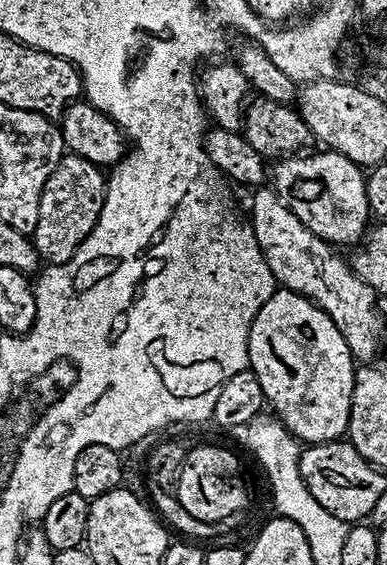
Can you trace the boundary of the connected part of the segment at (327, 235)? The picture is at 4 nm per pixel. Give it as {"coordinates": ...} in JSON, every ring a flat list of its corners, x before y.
{"coordinates":[[324,148,321,151,321,154,304,152,299,156,280,158,275,163,276,171,274,169,271,171,271,181,276,181,274,189,290,212,298,216,298,220,302,220,302,224,306,224,306,228,310,228,314,236,318,236,323,242,335,244,337,247,352,245,355,247,365,237,366,227,369,225,368,218,370,219,365,171,356,163,351,162,346,155,339,154,334,149]]}

